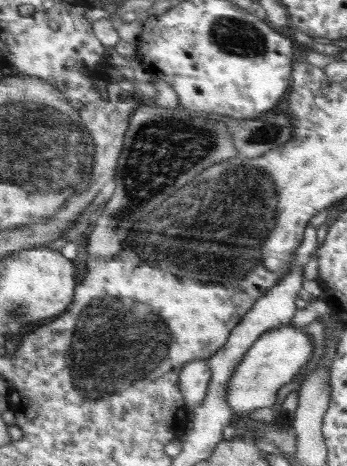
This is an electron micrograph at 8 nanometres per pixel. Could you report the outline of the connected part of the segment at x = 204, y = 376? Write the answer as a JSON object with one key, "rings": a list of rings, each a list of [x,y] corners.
{"rings":[[[191,360],[181,369],[179,374],[179,388],[183,392],[183,400],[187,409],[195,409],[205,398],[211,381],[209,362],[204,360]]]}

